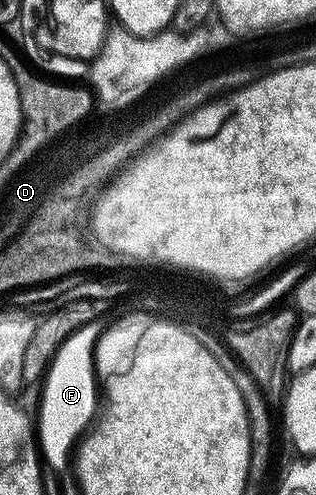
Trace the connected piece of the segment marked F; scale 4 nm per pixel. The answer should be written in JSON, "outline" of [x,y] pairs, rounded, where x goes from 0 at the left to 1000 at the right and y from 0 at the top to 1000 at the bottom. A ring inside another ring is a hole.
{"outline":[[[316,646],[291,648],[275,661],[237,669],[237,677],[209,685],[193,695],[193,707],[168,719],[155,752],[136,764],[142,788],[130,794],[123,907],[136,917],[139,937],[158,949],[193,952],[215,931],[222,937],[225,917],[250,885],[285,865],[310,832],[313,770],[301,760],[301,699],[307,683],[326,671],[320,655]],[[294,832],[301,832],[297,842]]]}

